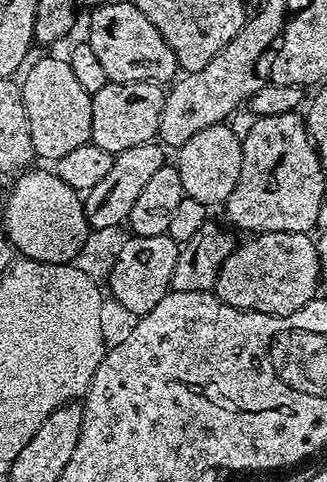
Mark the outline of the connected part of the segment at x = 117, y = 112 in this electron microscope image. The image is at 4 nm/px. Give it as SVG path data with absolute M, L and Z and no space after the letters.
M110 81L103 87L103 91L95 91L91 94L91 135L89 140L95 147L103 147L103 151L114 155L129 150L131 147L139 147L139 143L147 143L157 137L159 131L159 115L163 115L163 103L166 90L154 81L143 83L115 83Z

